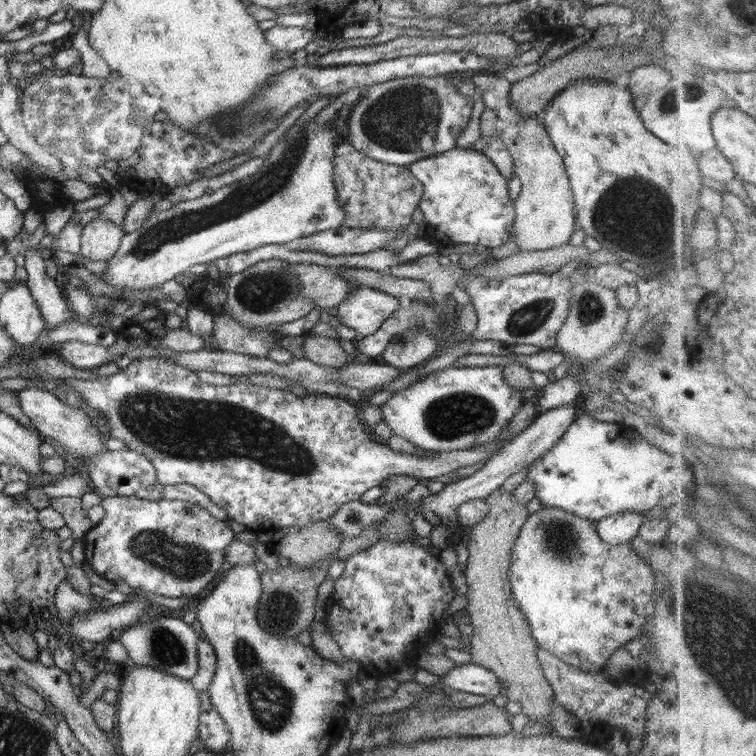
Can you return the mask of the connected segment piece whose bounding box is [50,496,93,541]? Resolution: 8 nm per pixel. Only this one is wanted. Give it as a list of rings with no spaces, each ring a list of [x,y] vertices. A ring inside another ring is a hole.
[[[50,497],[50,507],[63,515],[65,525],[73,532],[71,537],[76,541],[82,540],[83,536],[93,527],[86,510],[82,508],[81,498]]]

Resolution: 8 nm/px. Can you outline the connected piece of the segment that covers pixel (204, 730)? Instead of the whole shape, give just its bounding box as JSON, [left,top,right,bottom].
[197,691,231,753]

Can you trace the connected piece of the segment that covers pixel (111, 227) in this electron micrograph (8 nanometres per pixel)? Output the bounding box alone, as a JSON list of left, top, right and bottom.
[80,218,124,260]

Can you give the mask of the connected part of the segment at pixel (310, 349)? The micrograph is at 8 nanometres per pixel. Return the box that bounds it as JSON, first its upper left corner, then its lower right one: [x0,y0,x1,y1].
[302,335,353,367]

